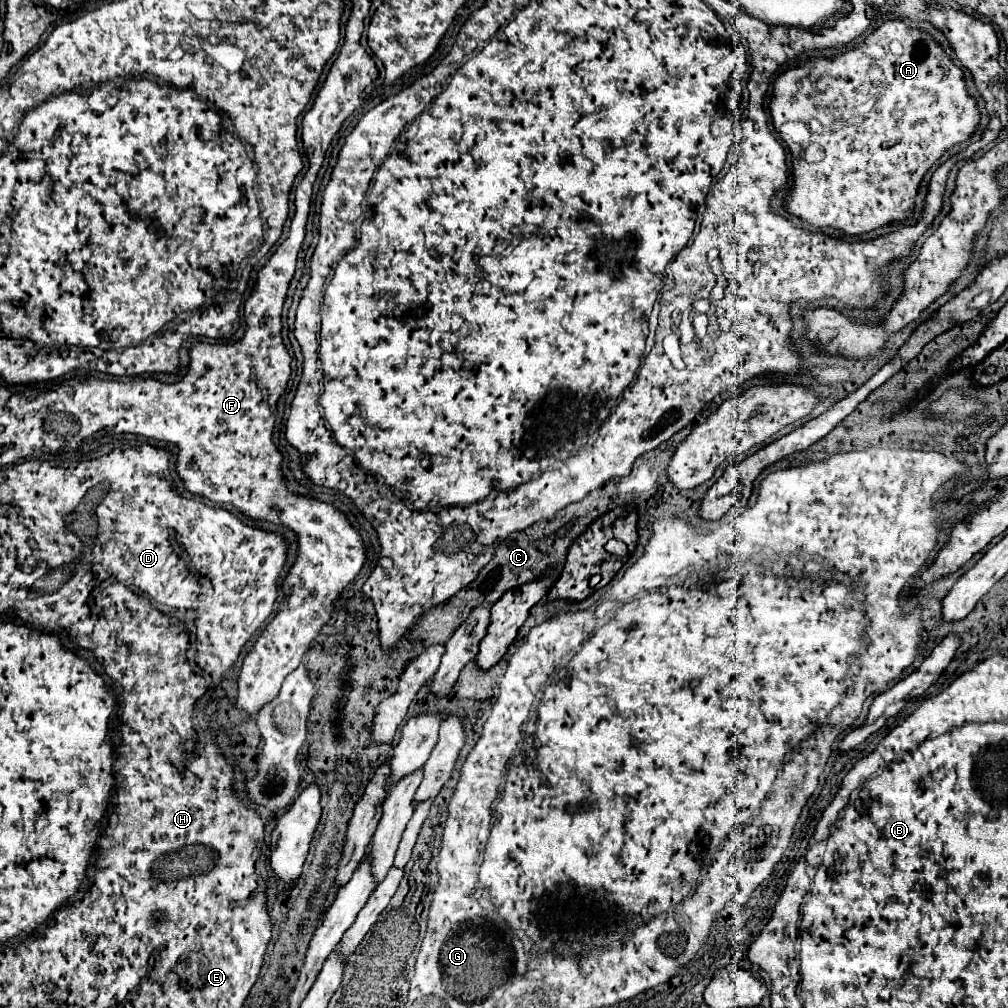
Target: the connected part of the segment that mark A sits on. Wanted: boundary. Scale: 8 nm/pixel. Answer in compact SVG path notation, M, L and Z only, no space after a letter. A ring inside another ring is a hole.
M900 20L884 22L870 36L866 36L866 40L860 46L856 46L854 50L838 54L836 58L812 58L812 60L802 62L798 68L790 68L784 74L780 74L776 84L774 84L774 98L770 102L770 114L772 114L772 122L774 122L774 128L776 128L778 136L786 142L786 146L792 154L794 186L788 194L788 212L812 222L814 226L840 228L848 236L856 236L856 234L864 234L864 232L882 228L892 220L906 220L908 214L914 208L914 196L916 196L916 190L918 190L926 170L944 154L944 150L964 142L980 122L976 102L966 92L966 86L964 86L964 80L962 80L962 70L952 64L948 54L944 54L944 50L932 40L932 36L928 36L920 30L908 28ZM852 118L862 118L862 124L860 126L846 126L846 128L836 130L836 132L830 130L832 122L852 120Z

